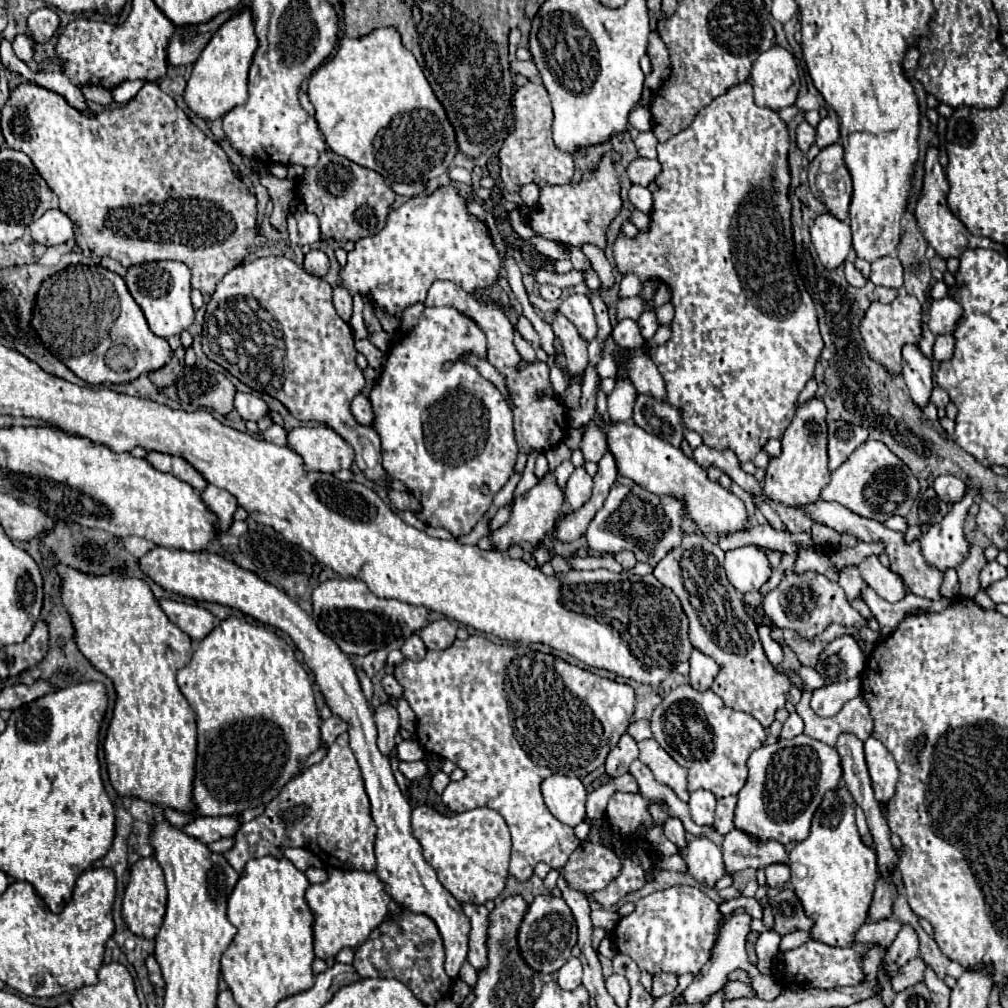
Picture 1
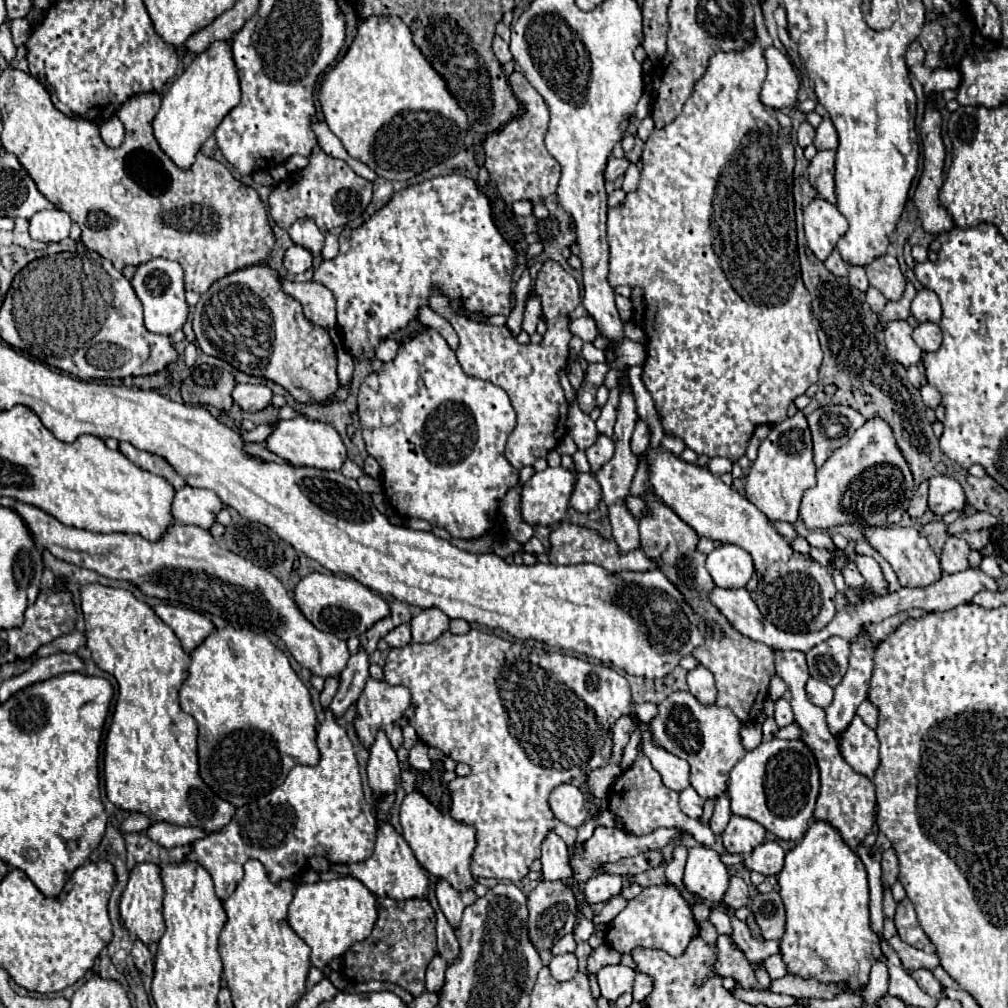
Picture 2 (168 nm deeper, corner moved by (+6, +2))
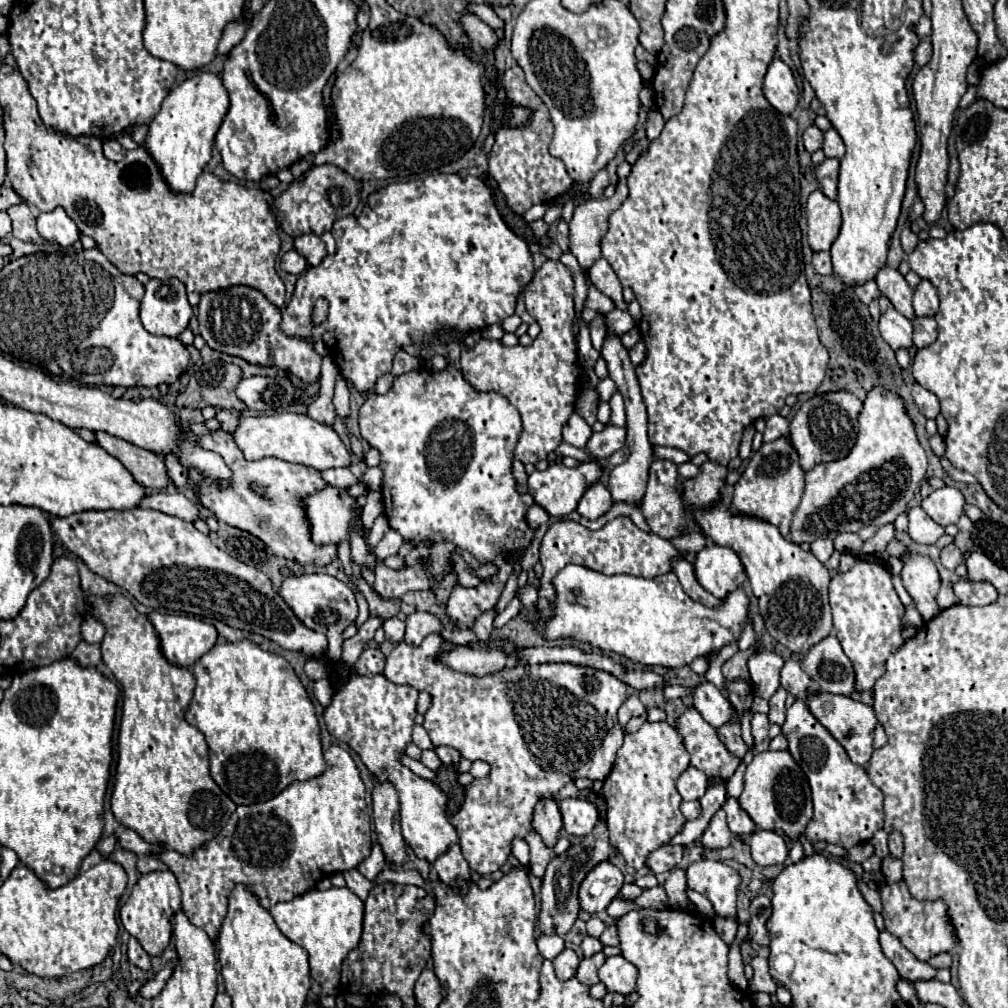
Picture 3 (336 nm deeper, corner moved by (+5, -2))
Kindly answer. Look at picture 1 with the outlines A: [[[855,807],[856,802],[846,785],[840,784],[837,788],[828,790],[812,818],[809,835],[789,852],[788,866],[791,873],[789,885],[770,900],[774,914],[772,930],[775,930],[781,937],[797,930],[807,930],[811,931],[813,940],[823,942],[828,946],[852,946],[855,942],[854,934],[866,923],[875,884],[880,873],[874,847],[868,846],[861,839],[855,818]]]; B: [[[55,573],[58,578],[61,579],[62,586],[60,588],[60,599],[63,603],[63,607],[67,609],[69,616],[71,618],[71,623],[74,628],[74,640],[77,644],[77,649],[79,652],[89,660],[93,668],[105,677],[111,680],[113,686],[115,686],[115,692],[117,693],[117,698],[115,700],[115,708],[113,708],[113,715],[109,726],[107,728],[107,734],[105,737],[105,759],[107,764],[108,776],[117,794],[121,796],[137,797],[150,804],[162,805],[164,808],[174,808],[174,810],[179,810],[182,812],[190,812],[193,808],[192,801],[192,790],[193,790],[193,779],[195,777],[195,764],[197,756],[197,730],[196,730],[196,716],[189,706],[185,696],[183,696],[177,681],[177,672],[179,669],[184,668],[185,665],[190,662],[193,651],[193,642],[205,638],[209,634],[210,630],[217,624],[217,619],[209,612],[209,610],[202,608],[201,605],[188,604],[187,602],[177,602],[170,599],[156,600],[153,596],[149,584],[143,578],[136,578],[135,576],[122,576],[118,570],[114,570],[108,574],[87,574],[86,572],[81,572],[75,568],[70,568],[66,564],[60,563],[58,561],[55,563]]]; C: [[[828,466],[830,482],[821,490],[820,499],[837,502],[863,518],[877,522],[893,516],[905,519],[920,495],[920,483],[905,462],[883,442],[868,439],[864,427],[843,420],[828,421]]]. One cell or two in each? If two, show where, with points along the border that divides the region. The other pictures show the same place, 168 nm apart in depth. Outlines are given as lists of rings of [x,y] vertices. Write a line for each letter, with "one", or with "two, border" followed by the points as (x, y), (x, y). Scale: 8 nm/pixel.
A: two, border (790, 885), (790, 888), (801, 902), (802, 908), (813, 920), (810, 930)
B: two, border (158, 601), (157, 603), (166, 616), (193, 641)
C: two, border (867, 438), (849, 456), (831, 471)

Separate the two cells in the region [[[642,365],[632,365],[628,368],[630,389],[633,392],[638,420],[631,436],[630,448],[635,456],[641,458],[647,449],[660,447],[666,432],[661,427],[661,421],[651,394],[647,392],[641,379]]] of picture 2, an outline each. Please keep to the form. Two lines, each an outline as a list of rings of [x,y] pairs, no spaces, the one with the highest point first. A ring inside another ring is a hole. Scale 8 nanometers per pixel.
[[[632,365],[628,368],[628,378],[630,380],[630,389],[633,392],[636,412],[638,412],[638,419],[643,420],[650,433],[650,444],[648,449],[656,449],[660,447],[661,441],[666,432],[661,427],[661,421],[655,404],[651,398],[651,394],[647,392],[641,379],[642,365]]]
[[[638,419],[631,436],[630,448],[635,456],[641,458],[642,454],[648,449],[650,444],[650,433],[647,424],[643,420]]]

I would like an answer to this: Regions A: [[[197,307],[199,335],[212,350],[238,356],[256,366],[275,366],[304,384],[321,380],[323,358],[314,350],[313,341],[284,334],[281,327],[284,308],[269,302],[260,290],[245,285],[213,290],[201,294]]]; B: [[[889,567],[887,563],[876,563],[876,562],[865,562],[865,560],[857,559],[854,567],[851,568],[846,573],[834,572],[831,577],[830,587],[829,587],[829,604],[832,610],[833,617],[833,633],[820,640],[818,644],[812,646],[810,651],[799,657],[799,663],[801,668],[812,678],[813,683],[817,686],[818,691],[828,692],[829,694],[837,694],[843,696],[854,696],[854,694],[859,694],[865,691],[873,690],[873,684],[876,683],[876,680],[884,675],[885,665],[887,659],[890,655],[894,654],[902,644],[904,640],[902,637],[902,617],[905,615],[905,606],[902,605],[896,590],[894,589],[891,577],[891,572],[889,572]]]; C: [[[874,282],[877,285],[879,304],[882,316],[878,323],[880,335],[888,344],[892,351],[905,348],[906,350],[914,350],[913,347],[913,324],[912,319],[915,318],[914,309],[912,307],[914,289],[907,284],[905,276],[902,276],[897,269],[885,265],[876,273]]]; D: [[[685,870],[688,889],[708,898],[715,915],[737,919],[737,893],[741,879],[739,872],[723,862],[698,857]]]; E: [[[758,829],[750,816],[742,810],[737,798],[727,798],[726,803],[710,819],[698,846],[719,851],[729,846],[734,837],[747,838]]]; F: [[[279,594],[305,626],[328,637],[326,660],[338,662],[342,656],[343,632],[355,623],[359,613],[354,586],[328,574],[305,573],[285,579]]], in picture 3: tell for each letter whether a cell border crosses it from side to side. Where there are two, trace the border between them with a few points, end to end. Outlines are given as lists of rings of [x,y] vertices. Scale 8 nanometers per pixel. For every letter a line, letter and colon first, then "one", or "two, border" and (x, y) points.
A: one
B: two, border (834, 631), (852, 666), (854, 675), (853, 687), (856, 693)
C: two, border (878, 295), (880, 294), (884, 297), (896, 310), (911, 320)
D: one
E: two, border (722, 807), (727, 825), (735, 836)
F: one

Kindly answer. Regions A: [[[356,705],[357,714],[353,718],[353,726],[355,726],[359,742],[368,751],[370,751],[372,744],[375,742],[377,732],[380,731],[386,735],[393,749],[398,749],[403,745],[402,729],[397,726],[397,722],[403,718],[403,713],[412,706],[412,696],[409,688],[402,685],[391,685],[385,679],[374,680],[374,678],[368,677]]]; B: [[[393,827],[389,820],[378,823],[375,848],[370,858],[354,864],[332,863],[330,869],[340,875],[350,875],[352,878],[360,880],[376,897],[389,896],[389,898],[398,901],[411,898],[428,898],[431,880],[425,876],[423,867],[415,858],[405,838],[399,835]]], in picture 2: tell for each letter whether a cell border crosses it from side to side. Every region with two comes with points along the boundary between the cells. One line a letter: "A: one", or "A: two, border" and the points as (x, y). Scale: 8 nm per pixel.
A: one
B: one

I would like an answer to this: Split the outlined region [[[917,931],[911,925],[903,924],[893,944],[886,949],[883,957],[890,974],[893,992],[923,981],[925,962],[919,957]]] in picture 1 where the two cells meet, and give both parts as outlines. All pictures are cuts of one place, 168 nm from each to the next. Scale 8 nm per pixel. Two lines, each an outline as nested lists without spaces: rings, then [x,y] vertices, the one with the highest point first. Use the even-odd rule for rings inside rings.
[[[903,924],[893,944],[886,949],[883,957],[889,974],[896,974],[904,964],[919,956],[917,931],[911,925]]]
[[[919,956],[904,964],[901,969],[897,970],[896,974],[890,975],[893,992],[902,992],[905,988],[923,981],[925,967],[924,960],[920,959]]]

